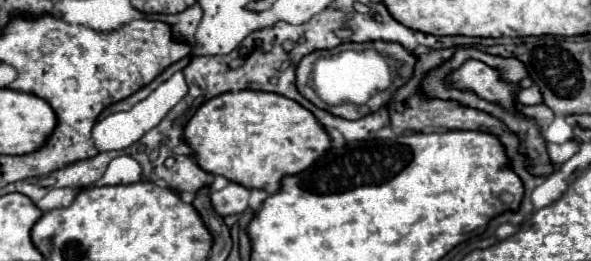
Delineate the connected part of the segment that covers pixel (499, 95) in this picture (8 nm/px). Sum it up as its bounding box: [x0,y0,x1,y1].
[450,61,514,109]

